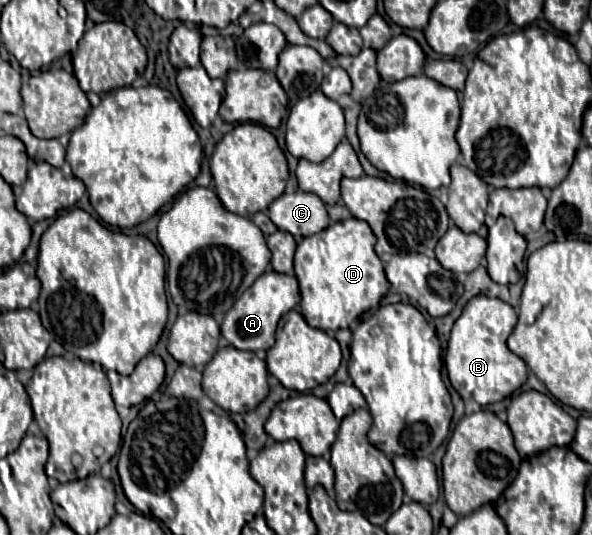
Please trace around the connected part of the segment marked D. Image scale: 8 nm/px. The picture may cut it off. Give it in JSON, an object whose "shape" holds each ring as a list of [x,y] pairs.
{"shape":[[[349,217],[345,221],[333,223],[321,233],[315,233],[311,237],[305,237],[297,245],[297,253],[294,256],[294,274],[299,281],[299,293],[301,293],[301,315],[311,327],[319,327],[321,331],[337,331],[341,327],[349,327],[357,317],[361,317],[365,311],[379,305],[379,301],[389,291],[389,281],[383,271],[383,263],[373,251],[375,247],[375,235],[371,227],[355,217]]]}

